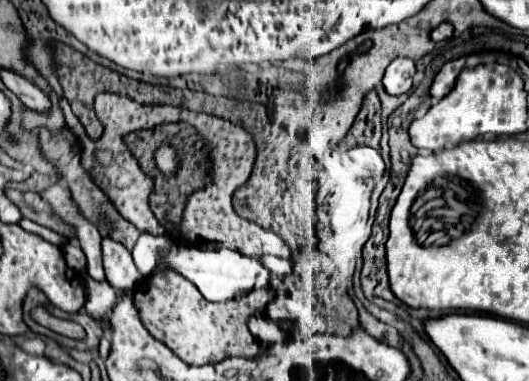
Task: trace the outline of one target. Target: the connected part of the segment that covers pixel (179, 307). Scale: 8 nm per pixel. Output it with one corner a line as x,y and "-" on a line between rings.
153,273
139,281
135,287
135,305
147,331
161,339
181,361
187,365
219,363
227,357
255,359
261,355
263,345
247,327
249,317
263,315
265,307
277,299
277,291
253,291
239,301
209,303
201,297
197,287
175,273

